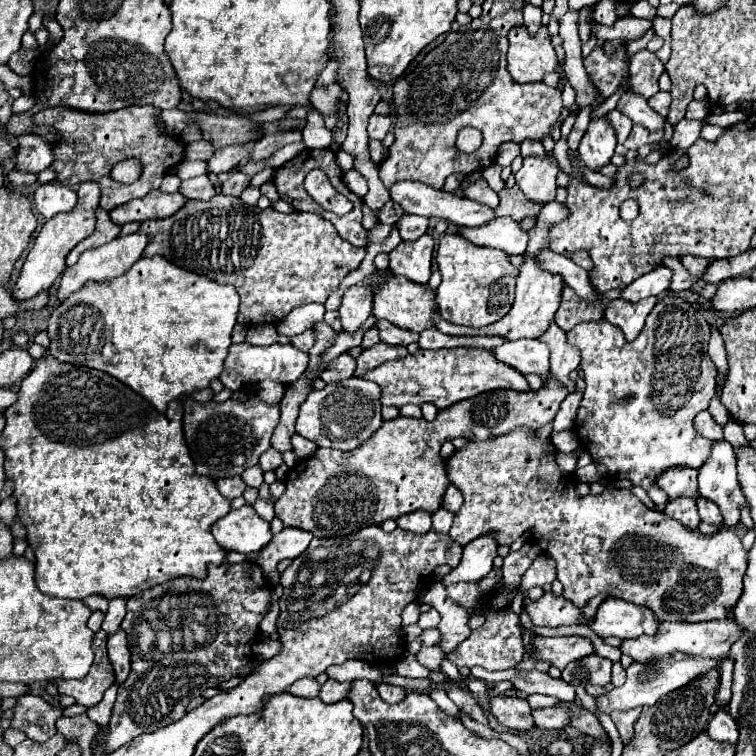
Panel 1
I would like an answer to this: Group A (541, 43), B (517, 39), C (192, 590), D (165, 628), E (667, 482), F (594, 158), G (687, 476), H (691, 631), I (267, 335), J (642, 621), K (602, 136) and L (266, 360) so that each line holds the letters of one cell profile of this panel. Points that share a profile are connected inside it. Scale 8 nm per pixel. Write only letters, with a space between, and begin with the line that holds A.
A B
C D
E G
F K
H
I
J
L

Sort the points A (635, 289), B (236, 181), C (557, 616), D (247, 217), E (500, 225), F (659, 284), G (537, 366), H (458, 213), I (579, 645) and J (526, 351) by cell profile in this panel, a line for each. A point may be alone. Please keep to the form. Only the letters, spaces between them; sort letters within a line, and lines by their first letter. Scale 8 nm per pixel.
A F
B
C
D
E
G J
H
I

